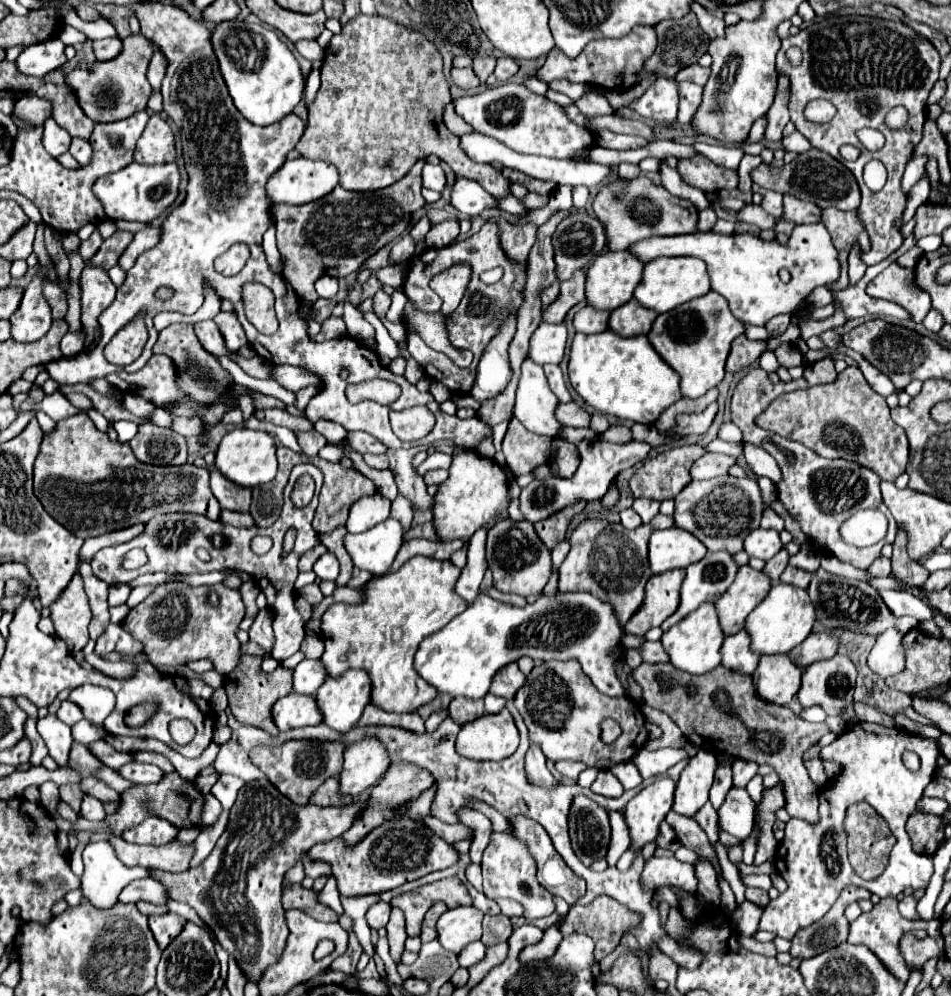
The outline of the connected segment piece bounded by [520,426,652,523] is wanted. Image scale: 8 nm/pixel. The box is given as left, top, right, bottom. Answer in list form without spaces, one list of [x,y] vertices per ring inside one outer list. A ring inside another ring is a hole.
[[[563,426],[560,437],[578,447],[580,455],[582,455],[582,463],[574,473],[574,477],[570,477],[570,479],[556,479],[556,477],[554,479],[544,479],[544,481],[534,479],[532,483],[528,483],[522,489],[522,493],[520,493],[520,511],[522,511],[524,519],[530,521],[530,523],[538,523],[542,519],[548,519],[554,513],[560,513],[562,509],[566,509],[570,505],[576,505],[578,501],[592,503],[592,501],[600,499],[606,493],[610,481],[622,469],[628,469],[628,467],[644,461],[652,451],[652,447],[648,443],[642,443],[642,441],[630,441],[626,445],[592,441],[596,437],[596,433],[590,431],[590,429],[574,429],[574,427]]]

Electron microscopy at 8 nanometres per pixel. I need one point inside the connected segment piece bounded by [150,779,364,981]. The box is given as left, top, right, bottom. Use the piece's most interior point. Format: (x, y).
(237, 891)

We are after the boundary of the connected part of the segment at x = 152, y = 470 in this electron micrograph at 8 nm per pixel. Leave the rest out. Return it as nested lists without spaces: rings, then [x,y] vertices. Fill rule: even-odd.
[[[80,411],[74,417],[58,421],[52,433],[46,433],[40,445],[40,453],[34,463],[34,493],[46,513],[62,523],[70,533],[80,539],[98,537],[110,531],[126,529],[136,523],[146,523],[156,515],[164,513],[196,513],[208,519],[218,519],[220,505],[214,501],[214,495],[208,485],[208,469],[196,465],[180,465],[180,467],[158,467],[140,463],[130,445],[112,443],[106,433],[98,431],[88,413]]]

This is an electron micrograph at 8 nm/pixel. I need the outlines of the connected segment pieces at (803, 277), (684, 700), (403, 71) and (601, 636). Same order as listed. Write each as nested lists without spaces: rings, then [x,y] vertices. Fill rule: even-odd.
[[[822,223],[812,225],[796,225],[788,245],[768,243],[750,233],[734,233],[720,235],[714,231],[698,231],[692,235],[672,235],[672,237],[650,237],[642,239],[628,249],[636,255],[638,261],[648,263],[656,257],[674,257],[674,255],[692,255],[706,263],[712,291],[726,297],[730,311],[736,319],[764,325],[770,317],[780,313],[794,311],[802,299],[818,285],[826,285],[838,279],[840,265],[836,249],[830,241],[830,233]],[[780,269],[788,269],[792,279],[790,283],[782,283],[778,277]]]
[[[640,663],[632,669],[632,677],[642,687],[644,703],[664,711],[682,729],[690,745],[774,767],[784,785],[788,815],[810,823],[818,821],[818,793],[808,777],[802,755],[826,733],[824,725],[816,725],[814,731],[814,723],[802,721],[790,709],[758,699],[750,675],[728,673],[728,669],[722,667],[706,675],[690,675],[674,669],[670,663]]]
[[[360,13],[344,25],[344,31],[340,35],[332,37],[320,71],[322,85],[316,93],[316,99],[308,105],[308,123],[296,149],[308,159],[332,163],[338,169],[340,187],[348,191],[384,189],[400,181],[418,159],[434,153],[436,157],[446,161],[458,177],[478,181],[494,197],[512,195],[510,181],[496,167],[470,161],[470,157],[466,157],[466,153],[462,153],[462,149],[458,147],[458,137],[454,137],[446,129],[442,121],[442,109],[452,101],[448,91],[450,85],[442,73],[440,53],[420,33],[408,31],[388,17],[368,17]]]
[[[584,591],[558,593],[554,599],[540,597],[522,609],[480,595],[474,605],[468,605],[468,609],[454,617],[442,631],[436,631],[420,643],[414,669],[424,681],[436,687],[438,693],[482,699],[490,689],[494,673],[518,661],[522,655],[540,661],[578,659],[592,683],[604,683],[606,695],[624,695],[610,657],[610,649],[620,643],[620,635],[622,627],[610,605]]]

